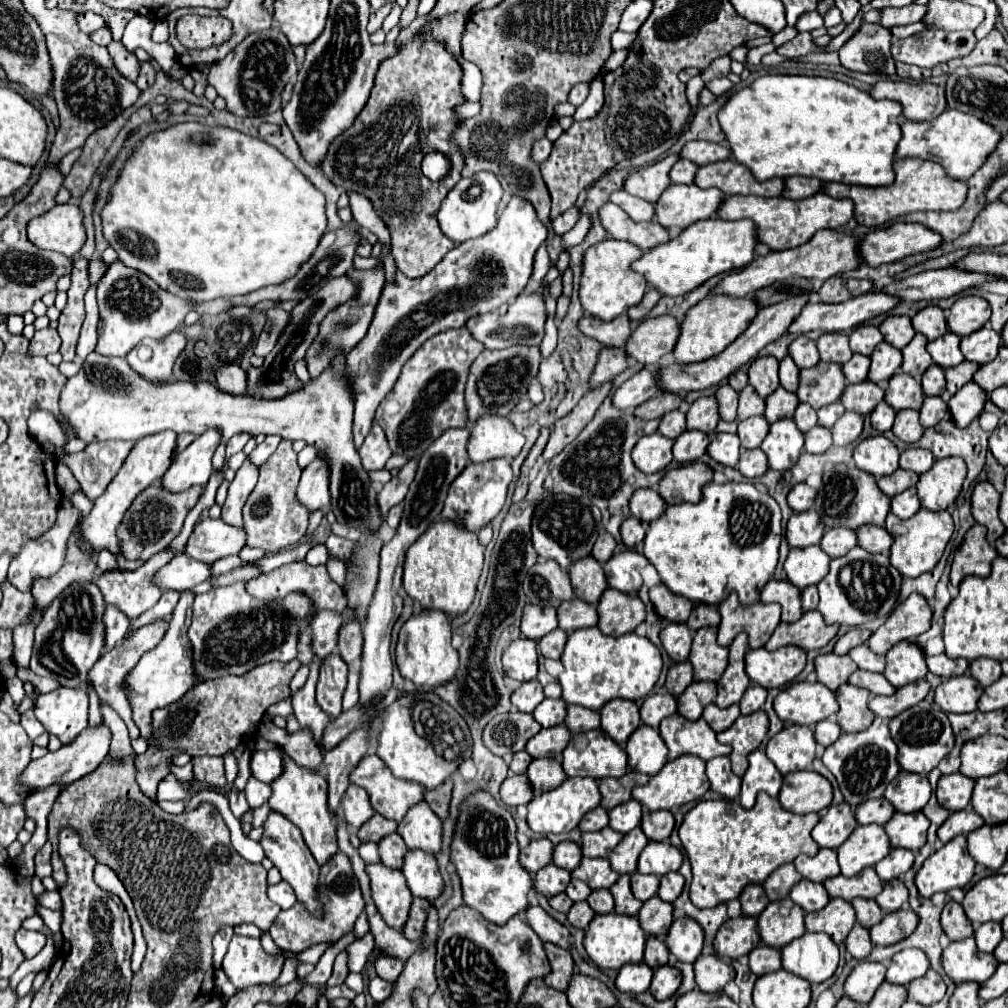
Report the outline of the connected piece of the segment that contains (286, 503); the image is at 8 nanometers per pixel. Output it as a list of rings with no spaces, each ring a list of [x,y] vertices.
[[[282,440],[270,460],[260,468],[260,478],[250,494],[244,508],[244,530],[246,546],[262,548],[264,552],[280,552],[284,548],[296,546],[308,530],[308,508],[304,508],[296,498],[296,488],[300,484],[300,466],[296,462],[296,452],[290,440]]]

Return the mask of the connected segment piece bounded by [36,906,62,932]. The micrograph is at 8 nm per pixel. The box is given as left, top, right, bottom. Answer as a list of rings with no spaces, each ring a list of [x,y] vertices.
[[[38,906],[36,908],[36,912],[42,916],[42,920],[46,922],[46,926],[52,930],[52,932],[58,932],[60,930],[60,920],[62,920],[62,912],[52,912],[52,910],[48,910],[48,908],[42,908],[42,906]]]

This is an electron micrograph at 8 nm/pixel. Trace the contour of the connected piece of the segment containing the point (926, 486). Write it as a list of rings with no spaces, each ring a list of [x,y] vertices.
[[[948,456],[936,460],[934,466],[920,474],[916,484],[922,508],[946,510],[948,504],[956,500],[966,478],[966,464],[958,456]]]

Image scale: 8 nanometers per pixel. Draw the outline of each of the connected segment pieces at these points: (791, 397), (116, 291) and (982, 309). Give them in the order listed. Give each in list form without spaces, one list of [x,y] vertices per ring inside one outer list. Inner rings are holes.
[[[778,386],[768,398],[766,398],[766,420],[772,424],[782,418],[792,418],[794,410],[798,406],[798,396],[794,392],[786,392],[782,386]]]
[[[114,262],[108,266],[106,274],[98,282],[98,308],[100,308],[100,326],[98,326],[98,346],[96,354],[106,356],[106,358],[126,358],[126,354],[146,336],[162,340],[170,332],[174,332],[186,312],[196,310],[200,314],[220,314],[228,308],[230,304],[222,298],[212,300],[212,302],[190,302],[182,300],[174,294],[168,294],[166,290],[158,288],[146,274],[126,268],[122,262]]]
[[[962,296],[948,312],[948,328],[958,336],[980,330],[990,320],[990,304],[982,296]]]

